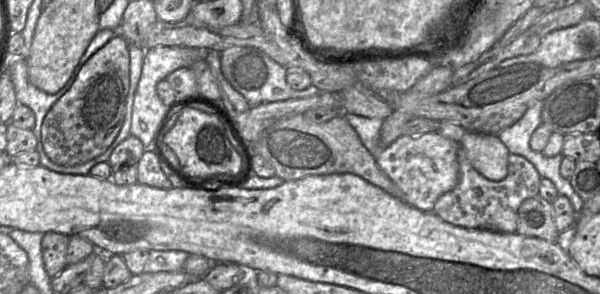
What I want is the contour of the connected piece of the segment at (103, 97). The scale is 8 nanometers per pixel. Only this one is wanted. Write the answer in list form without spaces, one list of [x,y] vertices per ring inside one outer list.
[[[116,34],[91,55],[81,67],[71,88],[52,105],[45,116],[41,138],[50,160],[58,165],[75,166],[104,153],[123,125],[129,84],[128,41]]]

